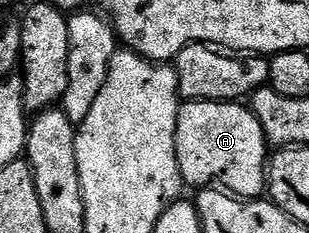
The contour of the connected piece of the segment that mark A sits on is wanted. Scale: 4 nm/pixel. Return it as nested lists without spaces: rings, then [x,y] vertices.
[[[184,101],[177,116],[177,164],[188,187],[211,188],[218,184],[224,191],[244,200],[259,200],[269,186],[269,143],[250,105],[234,102]]]

